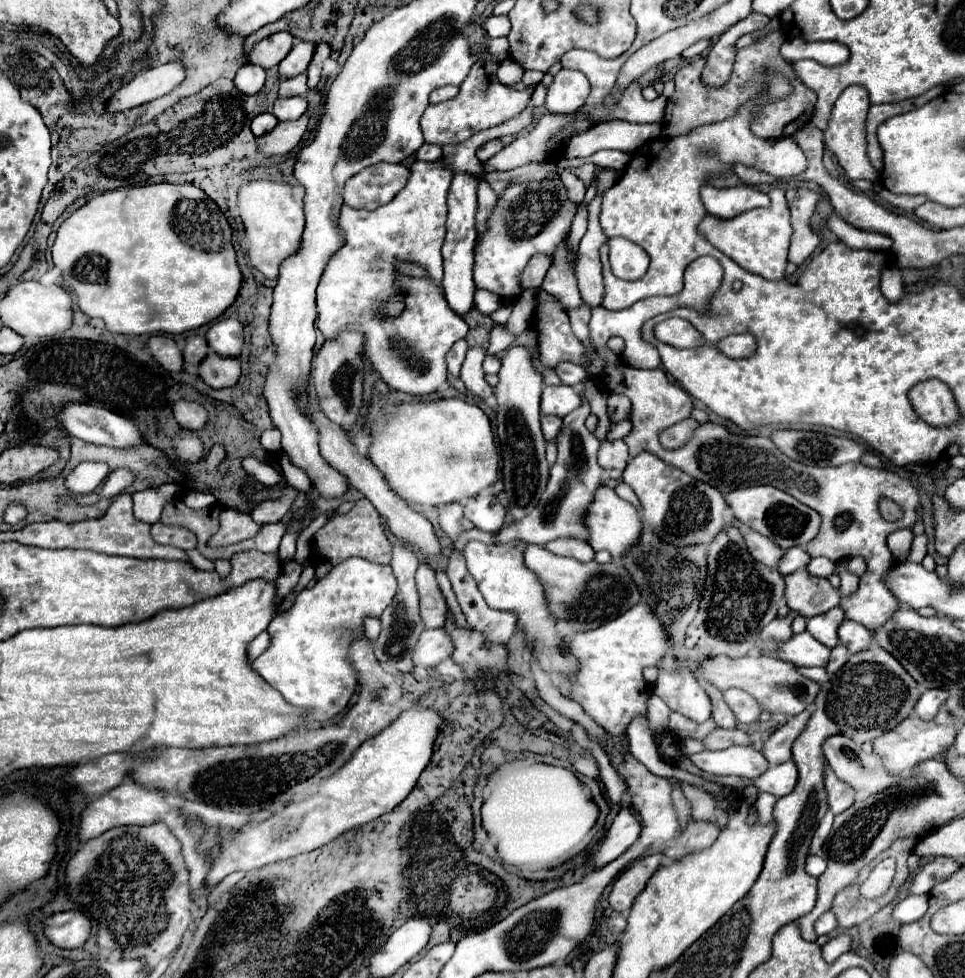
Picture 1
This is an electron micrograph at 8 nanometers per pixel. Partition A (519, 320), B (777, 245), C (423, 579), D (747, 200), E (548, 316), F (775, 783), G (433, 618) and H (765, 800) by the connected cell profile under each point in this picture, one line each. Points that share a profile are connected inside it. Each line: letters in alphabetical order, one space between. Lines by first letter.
A
B
C G
D
E
F
H

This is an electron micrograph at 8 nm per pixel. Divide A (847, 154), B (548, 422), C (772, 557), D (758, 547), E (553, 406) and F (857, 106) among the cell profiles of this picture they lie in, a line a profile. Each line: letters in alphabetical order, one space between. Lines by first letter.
A F
B
C D
E

